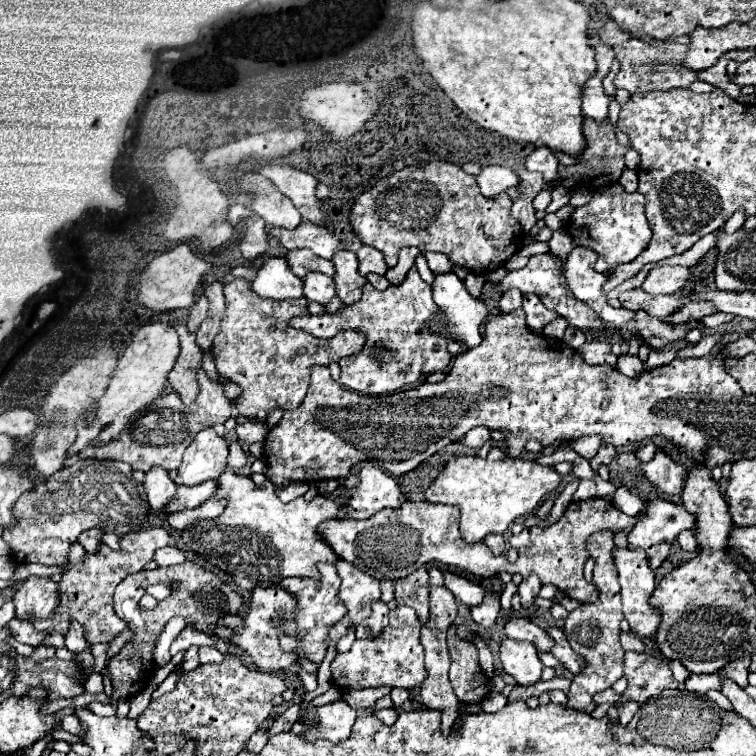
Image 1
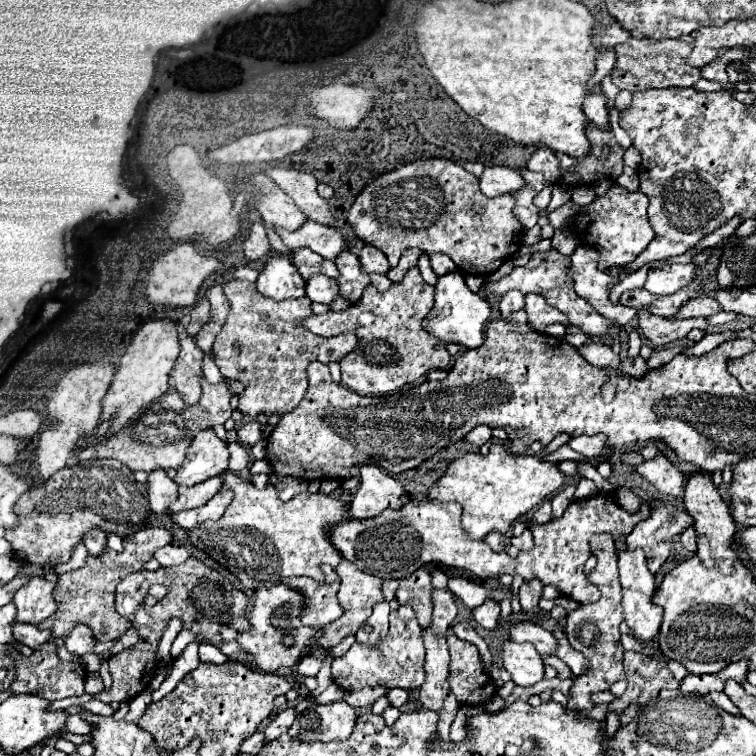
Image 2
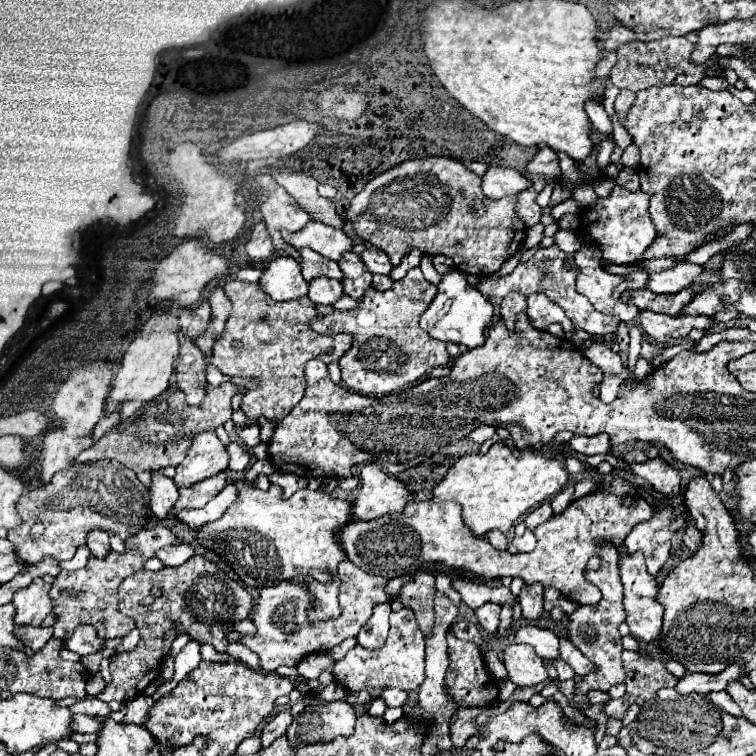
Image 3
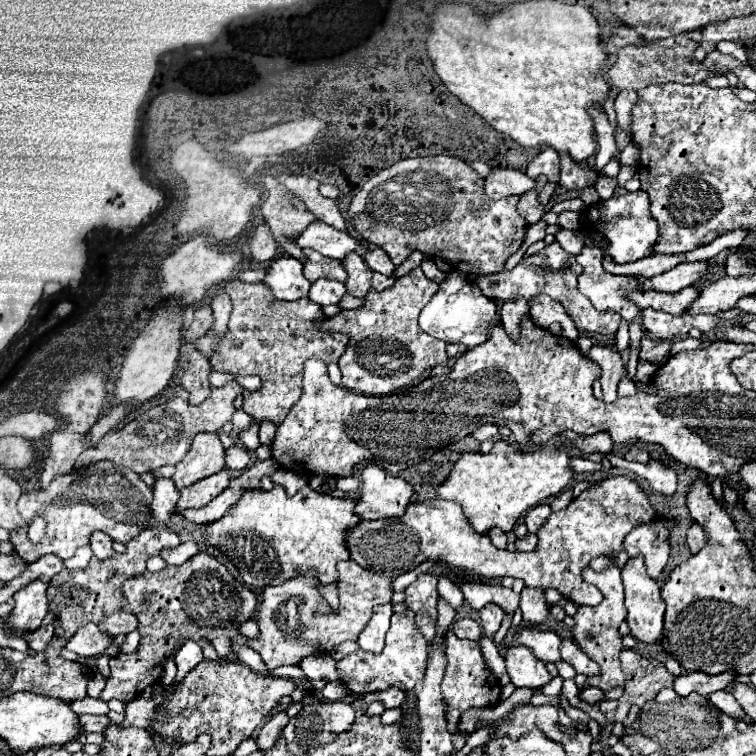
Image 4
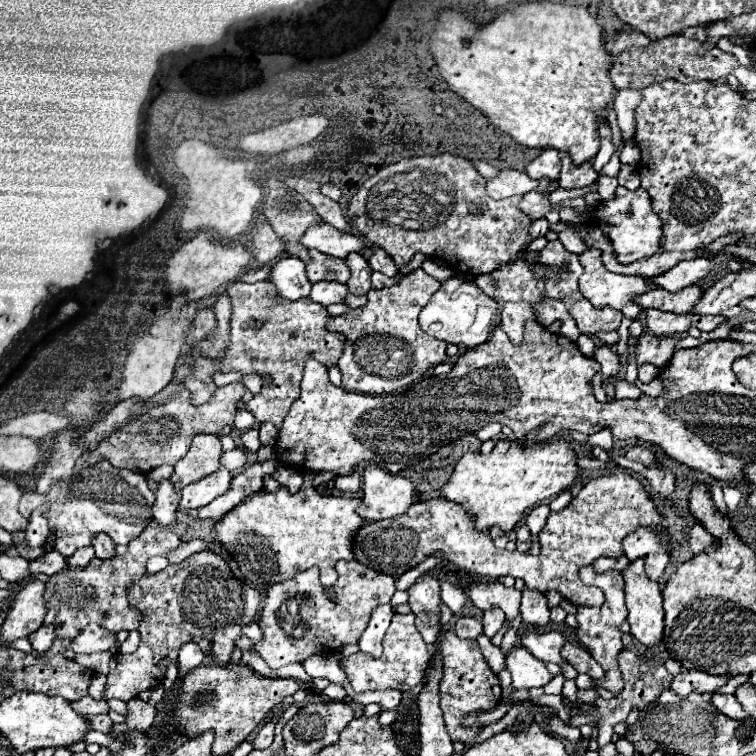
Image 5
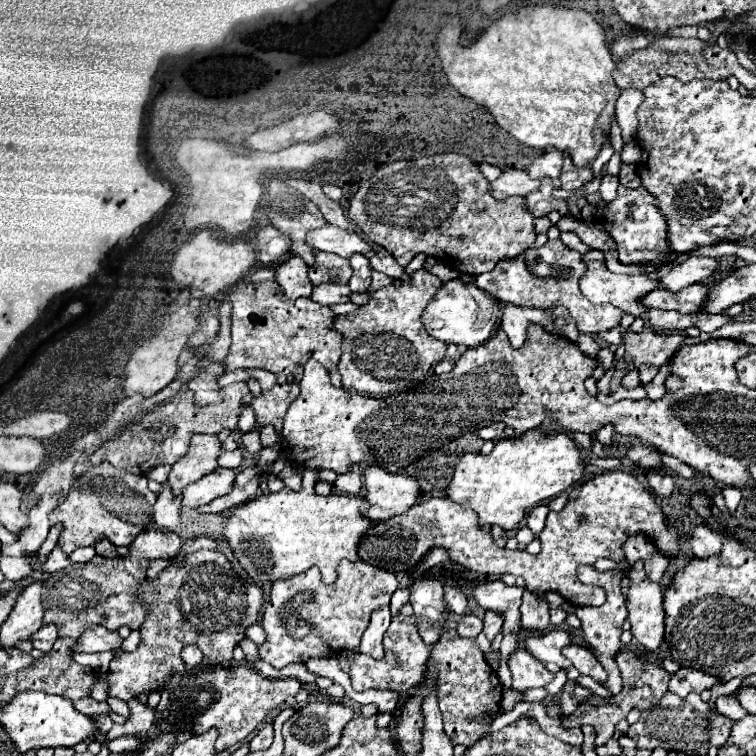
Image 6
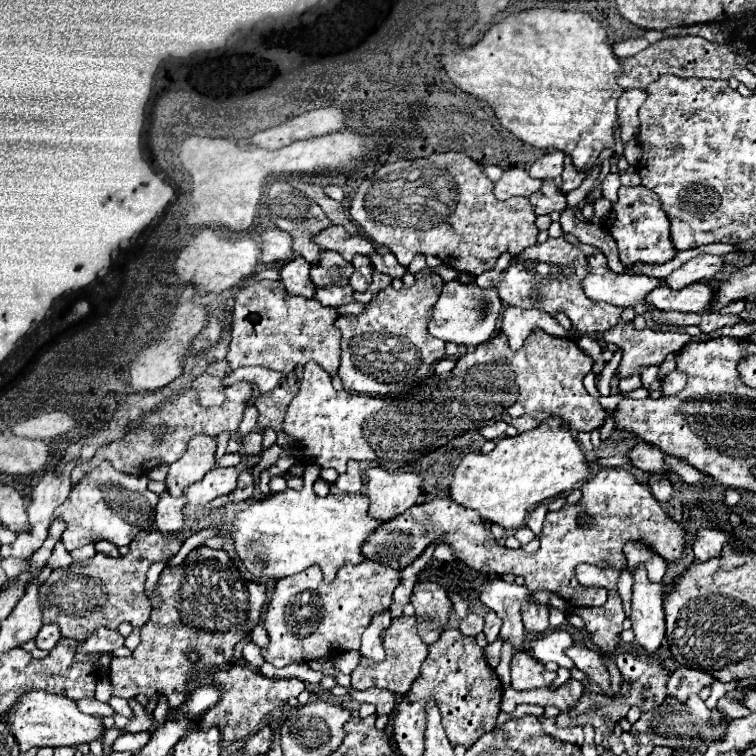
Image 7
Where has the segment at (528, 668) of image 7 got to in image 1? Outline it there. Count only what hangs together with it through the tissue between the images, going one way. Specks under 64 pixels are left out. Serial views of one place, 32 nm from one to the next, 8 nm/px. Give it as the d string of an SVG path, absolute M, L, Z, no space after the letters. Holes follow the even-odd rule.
M506 638L500 646L500 660L504 670L520 684L520 686L530 686L536 684L542 676L544 664L538 658L538 652L532 644L524 642L514 642Z

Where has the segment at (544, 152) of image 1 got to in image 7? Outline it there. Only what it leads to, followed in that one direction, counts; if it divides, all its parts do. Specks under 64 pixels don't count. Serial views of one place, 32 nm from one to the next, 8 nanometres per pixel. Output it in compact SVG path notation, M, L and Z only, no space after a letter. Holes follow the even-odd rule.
M550 152L542 158L538 158L532 166L530 166L530 176L532 178L540 178L540 180L546 180L546 178L556 178L562 174L562 168L564 168L564 152Z

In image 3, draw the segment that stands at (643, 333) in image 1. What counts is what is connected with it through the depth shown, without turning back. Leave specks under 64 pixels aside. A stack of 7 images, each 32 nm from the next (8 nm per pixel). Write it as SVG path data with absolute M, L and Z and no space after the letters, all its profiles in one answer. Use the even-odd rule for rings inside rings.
M650 310L640 312L642 330L656 342L666 344L670 338L686 338L692 328L708 332L714 326L712 316L668 316Z

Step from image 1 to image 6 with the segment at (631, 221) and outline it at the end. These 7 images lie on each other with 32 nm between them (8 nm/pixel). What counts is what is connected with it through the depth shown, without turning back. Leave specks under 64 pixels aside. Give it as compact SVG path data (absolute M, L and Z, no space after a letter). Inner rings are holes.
M618 188L618 198L608 204L600 226L614 238L618 248L618 258L622 264L644 264L666 258L672 250L668 246L668 224L656 204L656 196L652 196L646 188Z

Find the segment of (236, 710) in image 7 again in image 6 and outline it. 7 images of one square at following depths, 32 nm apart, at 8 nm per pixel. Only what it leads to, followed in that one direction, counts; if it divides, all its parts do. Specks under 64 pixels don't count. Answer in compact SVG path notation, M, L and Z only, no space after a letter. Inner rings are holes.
M238 664L238 666L210 668L210 670L198 672L196 680L188 682L188 696L198 688L216 690L218 700L212 706L208 706L206 710L196 712L194 718L186 718L186 722L192 722L194 732L206 732L208 728L218 728L216 748L218 748L218 752L222 752L222 750L230 748L232 744L242 742L248 734L252 734L256 730L256 726L266 718L268 710L274 710L274 708L278 708L278 704L284 704L288 696L296 696L302 690L302 684L294 678L288 678L288 680L262 678L250 666Z

